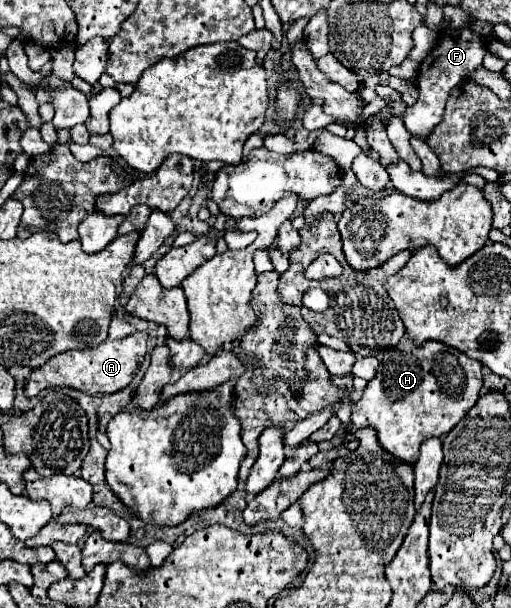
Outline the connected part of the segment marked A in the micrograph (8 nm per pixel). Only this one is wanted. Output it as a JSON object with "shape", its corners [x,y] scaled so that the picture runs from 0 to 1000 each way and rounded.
{"shape":[[[264,546],[237,559],[205,559],[186,572],[123,579],[92,592],[76,609],[65,609],[49,625],[49,651],[65,655],[88,638],[139,635],[170,648],[217,648],[256,632],[288,579],[288,546]]]}

